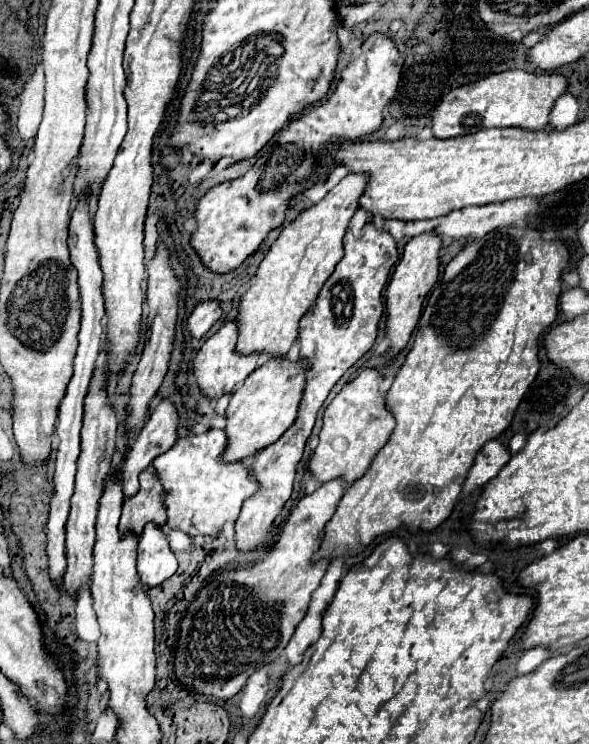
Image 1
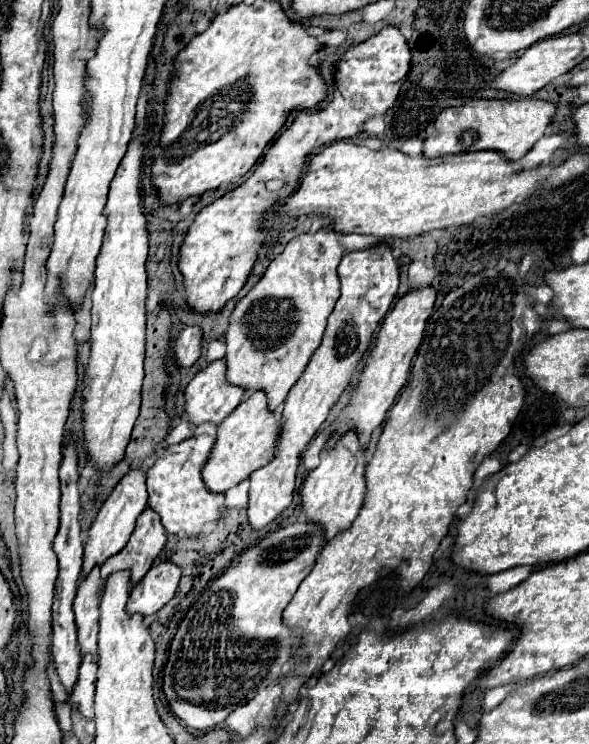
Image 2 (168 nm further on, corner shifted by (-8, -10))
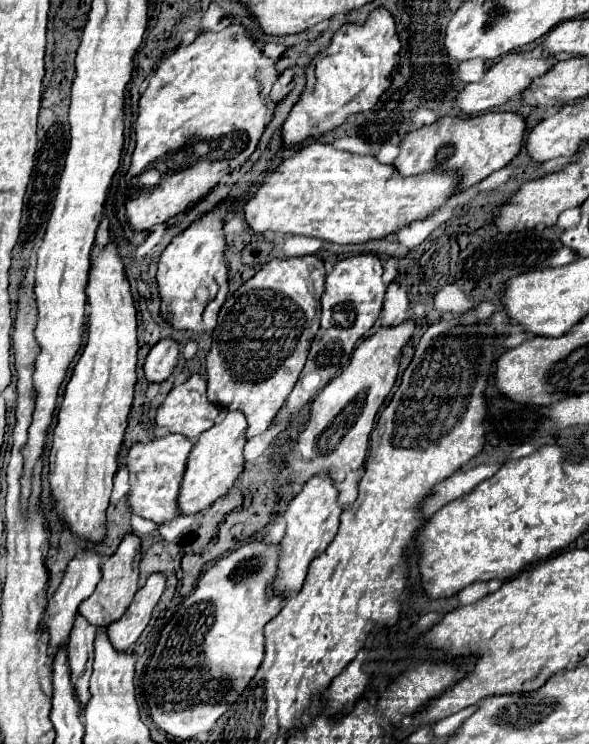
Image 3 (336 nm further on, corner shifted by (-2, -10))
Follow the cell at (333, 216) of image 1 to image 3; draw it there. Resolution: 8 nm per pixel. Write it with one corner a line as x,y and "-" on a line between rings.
314,255
272,259
250,281
238,287
234,295
228,295
224,307
220,309
218,325
212,333
212,349
206,357
208,399
222,409
242,411
248,421
248,439
260,435
270,427
272,419
276,417
300,377
312,339
320,327
320,295
324,291
324,279
324,263

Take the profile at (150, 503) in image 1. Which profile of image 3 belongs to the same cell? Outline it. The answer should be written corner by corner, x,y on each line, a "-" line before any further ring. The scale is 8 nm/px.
126,535
118,547
118,553
114,553
102,565
102,569
100,569
102,579
100,579
94,595
90,595
90,599
86,599
78,609
78,613
82,613
82,617
90,625
104,629
110,623
118,621
126,613
126,609
132,603
132,597
138,589
138,563
140,563
140,539
136,535

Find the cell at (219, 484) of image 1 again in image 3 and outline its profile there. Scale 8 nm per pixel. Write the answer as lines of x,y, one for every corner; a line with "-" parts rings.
166,435
160,439
152,439
148,443
134,443
126,455
126,469
130,473
130,491
128,505
130,511
150,519
154,523
170,521
178,517
178,491
180,481
186,469
186,459
190,455
190,441
182,435

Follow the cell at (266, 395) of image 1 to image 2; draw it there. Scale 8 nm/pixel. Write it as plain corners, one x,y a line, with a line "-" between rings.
252,391
220,425
216,445
204,465
204,483
210,491
228,491
242,479
248,479
252,471
270,463
276,455
276,439
280,437
280,413
268,411
268,397
264,391

